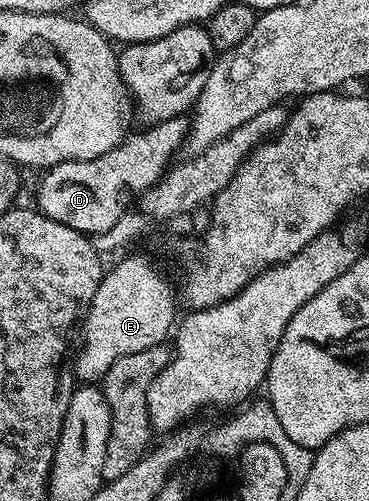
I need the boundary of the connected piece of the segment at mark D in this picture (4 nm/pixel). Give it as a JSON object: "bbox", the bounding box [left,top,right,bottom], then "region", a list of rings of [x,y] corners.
{"bbox":[34,115,189,237],"region":[[[186,115],[174,116],[147,126],[144,132],[130,135],[113,150],[101,154],[92,160],[70,160],[46,169],[39,180],[39,189],[35,192],[34,203],[43,215],[61,222],[73,230],[95,237],[115,227],[117,220],[132,207],[133,201],[140,194],[148,192],[163,179],[169,165],[176,159],[175,151],[184,147],[189,131],[189,120]]]}

